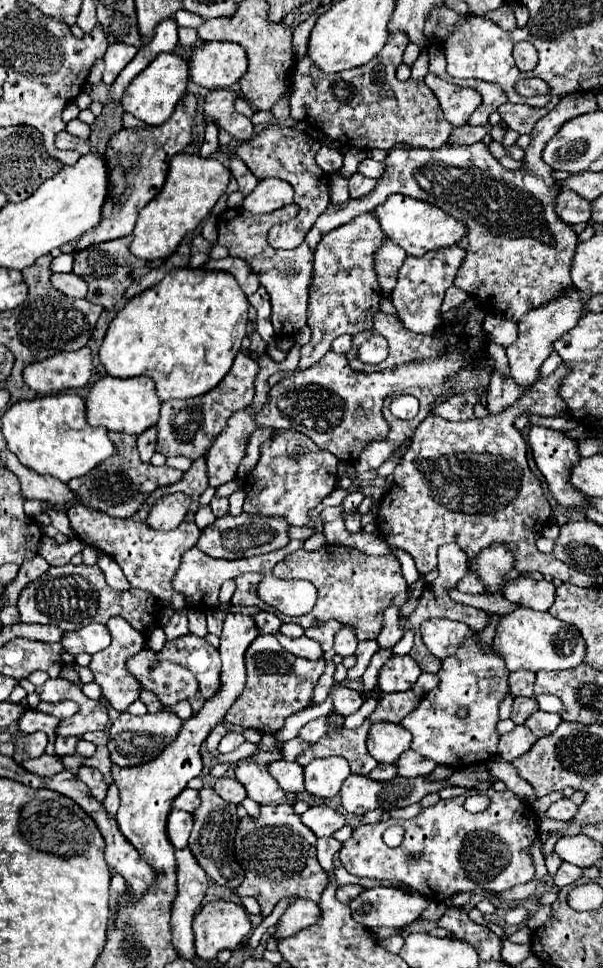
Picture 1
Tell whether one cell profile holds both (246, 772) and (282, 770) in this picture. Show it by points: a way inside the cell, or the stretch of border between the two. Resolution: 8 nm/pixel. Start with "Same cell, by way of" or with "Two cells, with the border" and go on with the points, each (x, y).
Two cells, with the border (266, 765), (269, 774), (288, 793)

